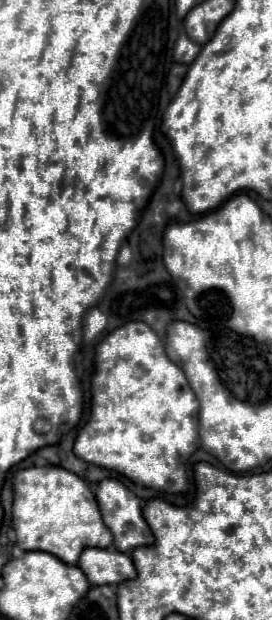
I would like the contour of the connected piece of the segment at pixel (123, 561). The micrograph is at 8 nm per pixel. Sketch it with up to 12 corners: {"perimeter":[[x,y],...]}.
{"perimeter":[[115,548],[83,550],[79,568],[93,586],[137,576],[131,556]]}

